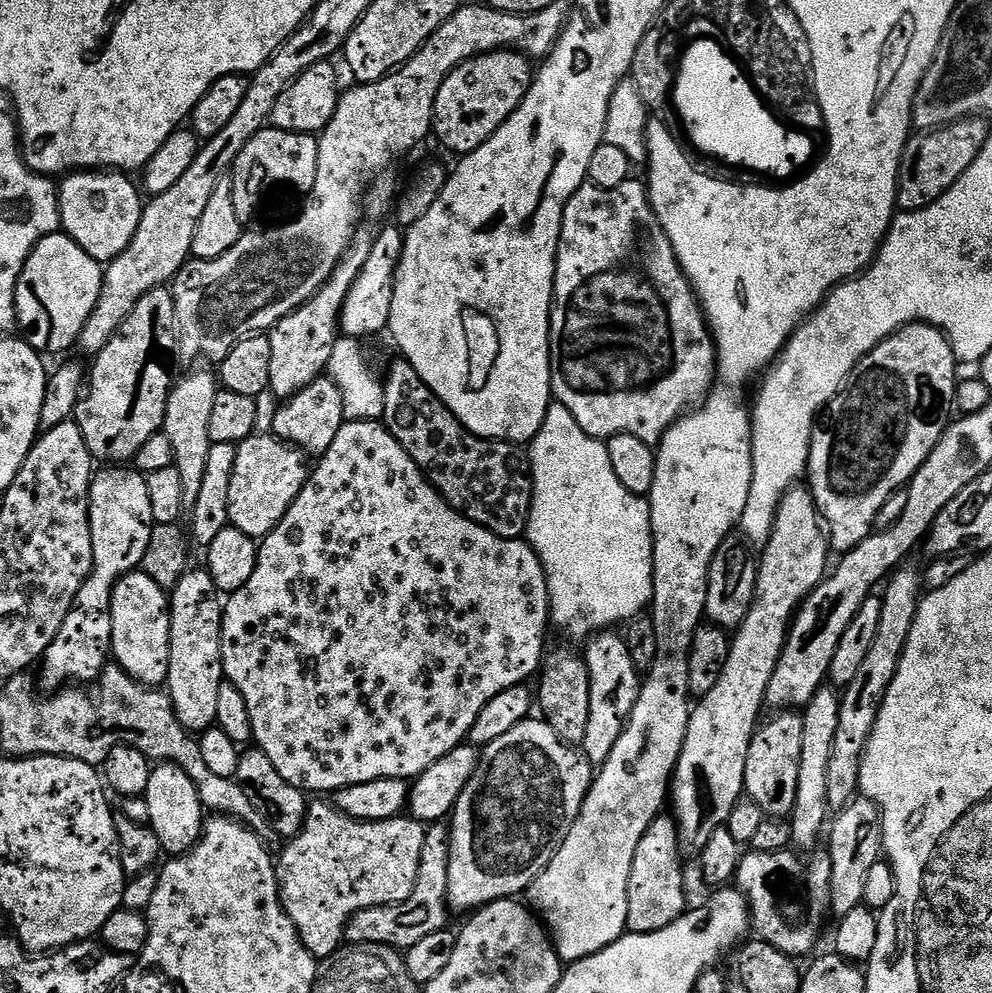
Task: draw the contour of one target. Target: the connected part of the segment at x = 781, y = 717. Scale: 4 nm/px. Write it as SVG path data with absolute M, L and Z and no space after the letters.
M780 710L756 729L746 754L744 790L768 818L788 818L798 795L798 762L802 758L802 715L796 710Z

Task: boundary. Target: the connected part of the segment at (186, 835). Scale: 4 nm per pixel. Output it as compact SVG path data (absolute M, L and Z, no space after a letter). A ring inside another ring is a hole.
M157 763L152 769L143 797L146 806L150 806L150 827L154 830L161 849L169 857L182 856L199 842L206 823L206 809L186 770L173 764Z

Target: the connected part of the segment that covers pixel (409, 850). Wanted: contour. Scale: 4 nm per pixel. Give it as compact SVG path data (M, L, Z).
M309 803L302 830L285 843L284 857L278 860L284 912L294 922L302 946L318 962L331 960L341 947L344 926L354 913L383 904L401 904L410 898L426 831L419 820L404 814L386 822L364 824L328 804Z

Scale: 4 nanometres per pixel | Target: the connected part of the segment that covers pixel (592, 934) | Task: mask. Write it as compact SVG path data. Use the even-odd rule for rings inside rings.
M713 390L708 393L699 410L689 411L668 427L667 432L661 436L655 453L656 469L650 493L650 619L654 634L658 638L658 654L654 654L652 667L647 669L643 677L638 702L634 702L634 710L630 710L622 734L614 742L606 762L599 765L595 773L590 790L582 802L582 810L572 823L572 829L566 834L552 861L540 871L526 893L531 911L542 917L552 944L564 962L584 960L587 956L598 954L625 935L628 883L630 870L634 866L634 850L638 850L638 842L642 842L650 822L665 811L666 801L670 796L672 773L676 770L676 763L682 754L682 742L686 738L690 715L688 651L692 649L692 639L697 628L705 619L710 562L718 546L722 546L722 542L733 535L742 518L742 510L746 510L746 498L750 498L752 417L749 409L744 409L742 397L723 396L719 390Z

